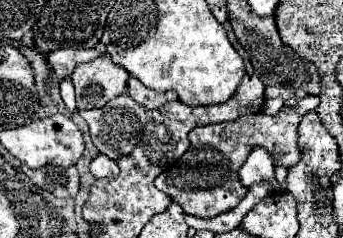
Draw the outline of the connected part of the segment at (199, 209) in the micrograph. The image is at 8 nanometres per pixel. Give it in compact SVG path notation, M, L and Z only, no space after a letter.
M306 96L296 106L284 106L276 116L268 116L264 112L258 114L246 114L232 122L220 122L220 124L208 124L194 128L190 132L190 148L182 154L182 158L164 170L160 176L156 176L154 186L162 192L166 192L172 202L180 204L186 214L198 216L198 218L214 218L220 212L232 210L248 192L238 182L238 168L242 162L246 162L248 152L254 144L264 146L270 154L278 154L280 166L294 166L300 160L298 150L298 124L300 116L316 110L318 96Z

